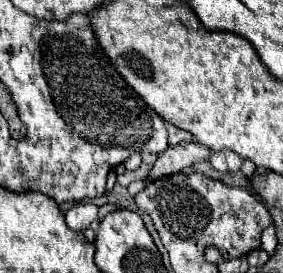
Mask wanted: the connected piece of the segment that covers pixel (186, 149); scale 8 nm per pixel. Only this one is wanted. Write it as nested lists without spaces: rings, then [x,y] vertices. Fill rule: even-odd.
[[[179,143],[175,147],[169,147],[163,155],[159,155],[159,159],[155,161],[155,165],[151,167],[147,179],[149,181],[155,181],[163,175],[169,175],[169,173],[179,173],[187,167],[193,167],[195,163],[201,163],[201,161],[207,161],[211,157],[211,149],[201,145],[201,143]]]

